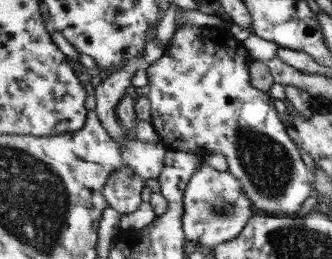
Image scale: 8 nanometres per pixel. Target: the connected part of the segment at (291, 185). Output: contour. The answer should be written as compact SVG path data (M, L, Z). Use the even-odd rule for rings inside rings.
M178 25L175 28L173 37L166 44L165 55L158 59L155 63L147 66L148 70L148 98L152 101L152 124L155 127L157 133L160 134L161 142L163 142L167 148L176 149L179 151L185 151L185 153L193 153L198 155L204 155L204 153L221 153L228 163L228 170L239 180L244 186L244 192L247 197L252 201L255 207L259 210L264 210L276 217L300 217L297 215L298 211L301 211L303 203L307 201L307 197L311 195L311 191L315 189L311 185L311 181L316 181L314 173L309 171L309 167L303 163L301 159L301 151L299 151L300 145L289 135L287 125L283 123L277 109L275 109L275 103L273 103L274 97L271 97L269 92L261 91L251 85L251 75L249 75L249 63L252 62L252 57L249 55L249 51L245 49L240 41L237 41L233 37L233 33L230 33L225 28L213 28L197 25Z

